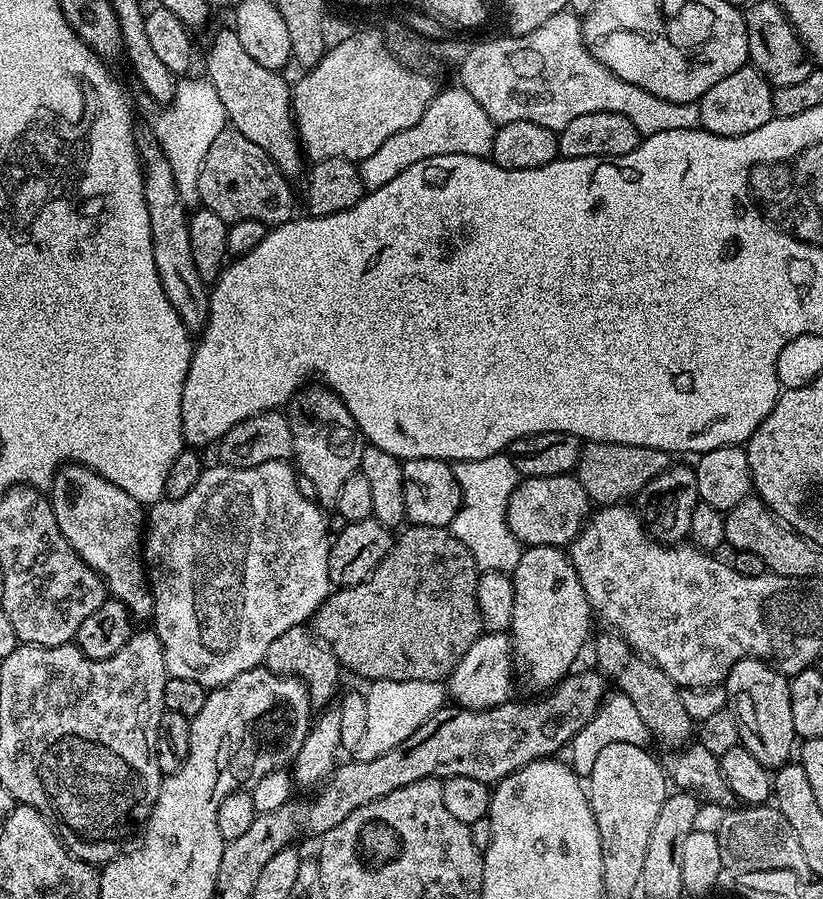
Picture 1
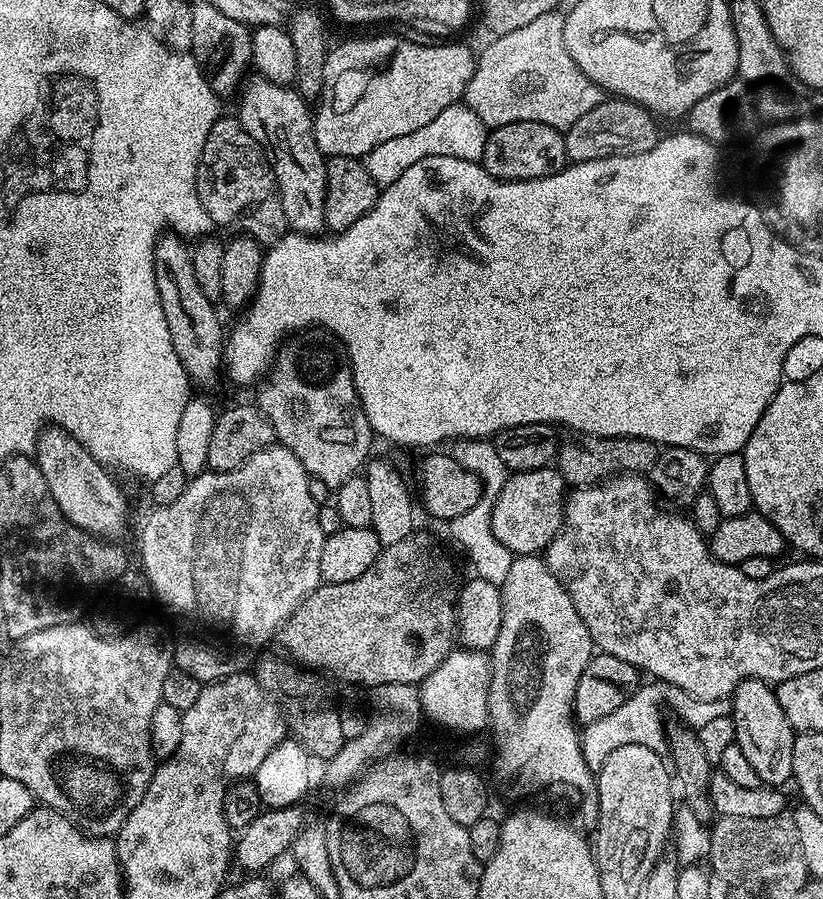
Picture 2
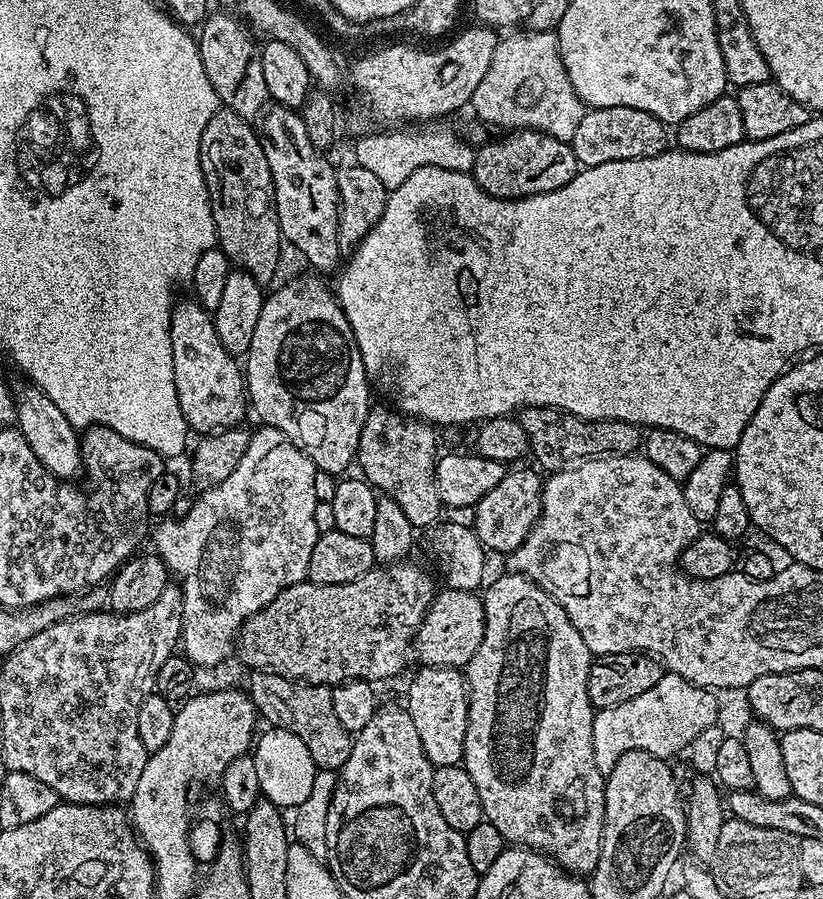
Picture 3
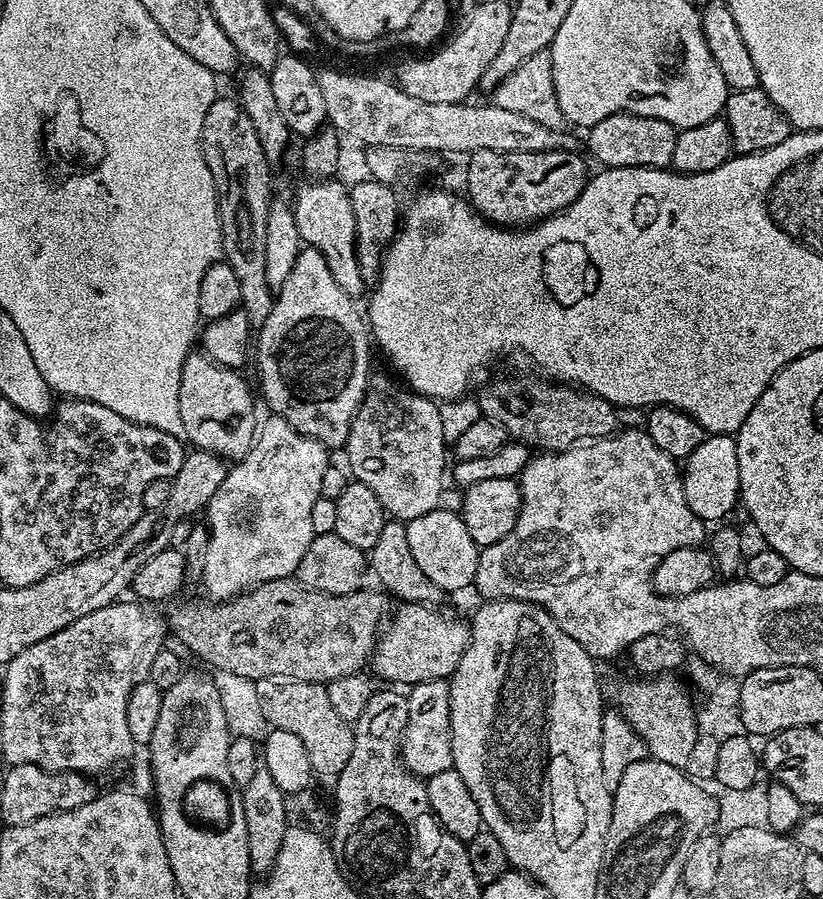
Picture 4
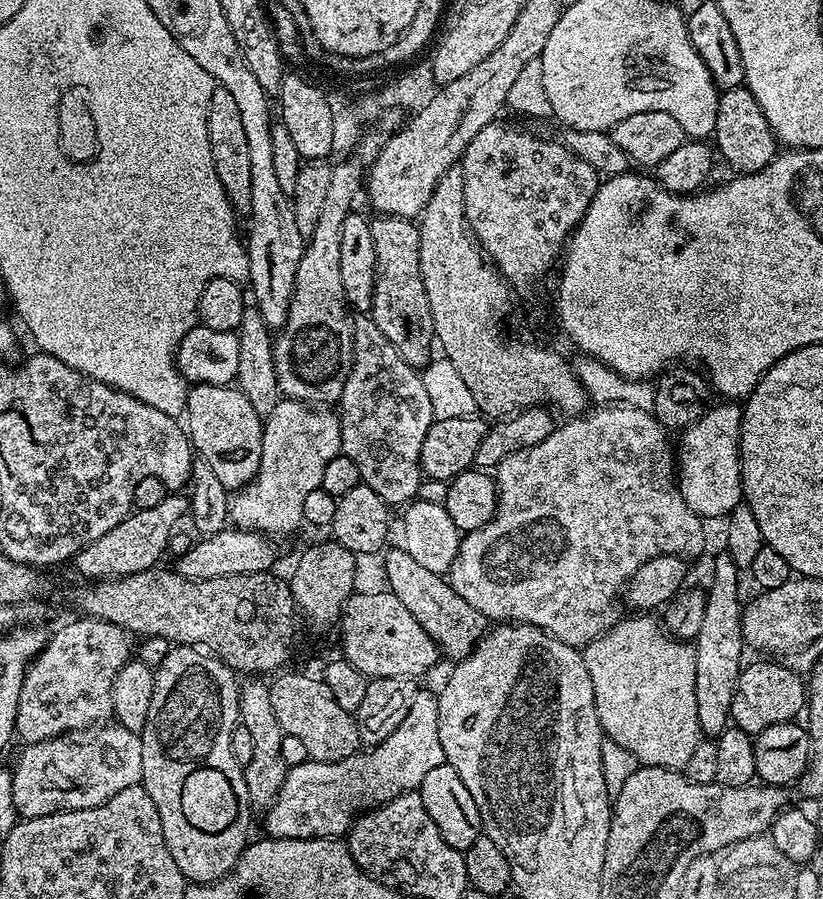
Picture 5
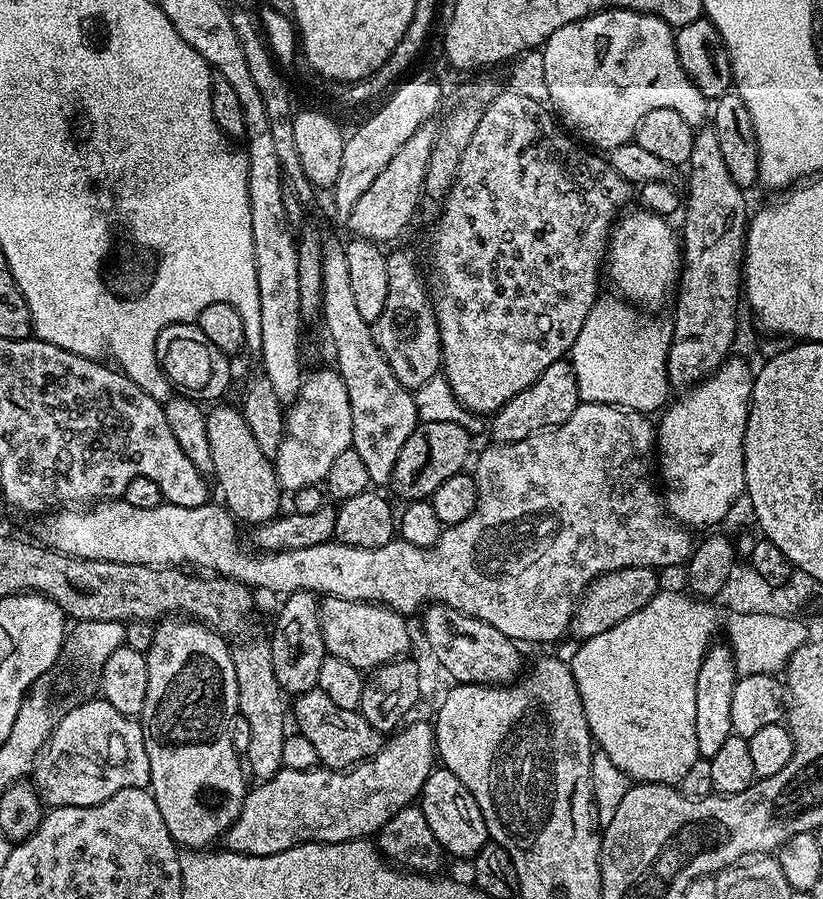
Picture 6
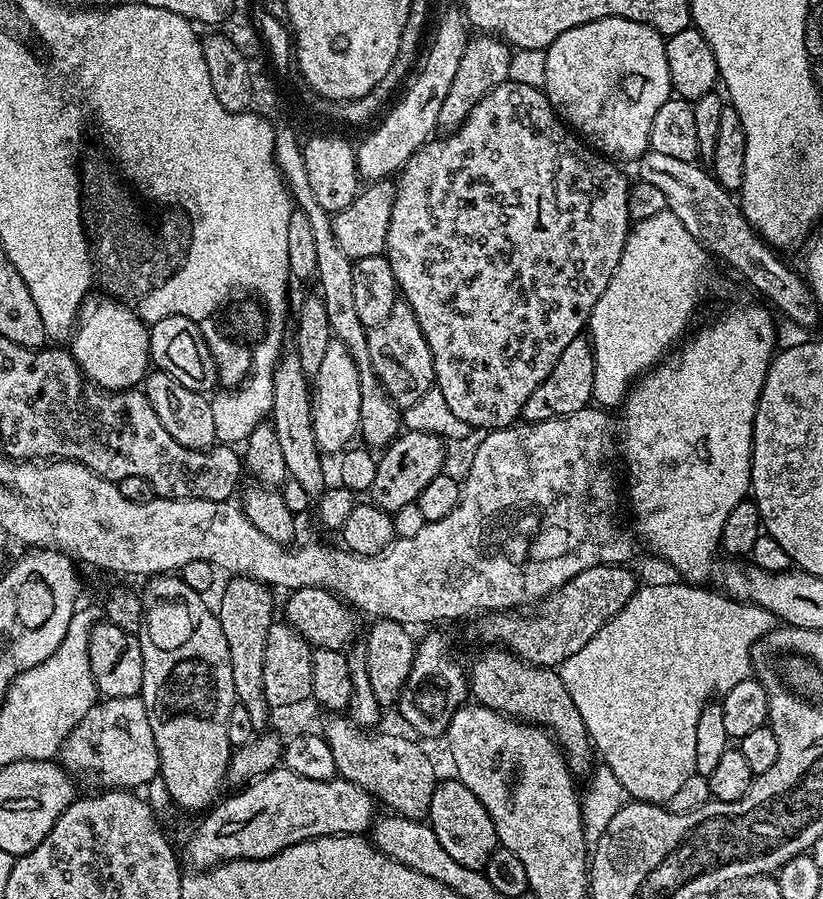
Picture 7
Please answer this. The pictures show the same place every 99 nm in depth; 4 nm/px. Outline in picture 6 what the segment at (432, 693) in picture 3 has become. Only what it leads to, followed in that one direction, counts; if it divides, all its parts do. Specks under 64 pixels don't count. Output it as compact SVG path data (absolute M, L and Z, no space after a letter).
M424 720L417 724L405 723L389 740L392 740L389 744L388 741L381 743L374 755L347 770L323 766L309 766L306 770L283 767L272 780L259 781L255 785L257 788L249 787L238 818L222 837L223 843L228 843L225 844L227 851L265 856L290 850L299 844L333 844L375 837L380 828L394 818L394 814L409 807L419 797L438 760L436 734L429 721L428 724Z

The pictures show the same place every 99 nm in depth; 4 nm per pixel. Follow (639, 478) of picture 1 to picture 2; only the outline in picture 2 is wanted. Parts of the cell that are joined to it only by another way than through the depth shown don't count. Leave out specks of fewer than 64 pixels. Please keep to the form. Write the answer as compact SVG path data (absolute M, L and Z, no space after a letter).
M569 435L569 440L561 439L556 450L554 467L563 478L565 485L573 489L588 488L621 474L644 474L654 466L658 445L649 440L633 436L585 436Z

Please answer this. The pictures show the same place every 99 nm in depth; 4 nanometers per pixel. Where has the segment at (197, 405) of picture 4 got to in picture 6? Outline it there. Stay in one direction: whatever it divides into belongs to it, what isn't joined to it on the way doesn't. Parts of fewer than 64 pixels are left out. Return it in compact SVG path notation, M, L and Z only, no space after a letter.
M239 407L216 408L213 412L209 411L207 417L206 434L210 438L210 458L214 462L211 475L224 495L223 507L227 508L237 521L245 520L248 526L275 520L282 512L282 489L273 461L266 454L262 454L250 426L246 426L243 411Z

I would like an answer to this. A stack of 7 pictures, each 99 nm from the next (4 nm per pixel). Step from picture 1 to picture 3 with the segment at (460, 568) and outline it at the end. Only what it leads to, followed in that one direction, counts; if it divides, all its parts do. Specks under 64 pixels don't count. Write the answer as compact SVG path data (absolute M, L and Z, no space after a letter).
M392 562L387 566L373 566L366 574L354 578L354 582L342 582L341 584L313 584L311 582L305 582L282 590L282 594L278 594L278 598L274 598L274 602L270 602L262 610L258 610L258 614L251 616L240 627L236 637L235 651L238 653L238 656L240 652L241 662L248 667L248 670L267 670L275 672L278 676L284 676L287 680L295 680L305 684L327 684L329 686L335 686L347 680L379 682L379 680L388 680L391 676L398 675L403 670L408 656L410 660L410 649L413 647L416 639L416 632L420 628L420 623L424 621L428 607L432 605L433 596L438 591L437 585L432 585L431 578L418 565L408 563Z

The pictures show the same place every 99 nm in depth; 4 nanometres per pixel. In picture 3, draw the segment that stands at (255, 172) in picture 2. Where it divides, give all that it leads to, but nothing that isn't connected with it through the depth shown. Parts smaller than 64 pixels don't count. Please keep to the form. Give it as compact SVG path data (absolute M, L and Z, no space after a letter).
M217 110L206 122L200 143L200 165L214 214L214 236L229 265L250 274L262 286L276 276L282 237L278 226L274 182L257 129L238 114Z

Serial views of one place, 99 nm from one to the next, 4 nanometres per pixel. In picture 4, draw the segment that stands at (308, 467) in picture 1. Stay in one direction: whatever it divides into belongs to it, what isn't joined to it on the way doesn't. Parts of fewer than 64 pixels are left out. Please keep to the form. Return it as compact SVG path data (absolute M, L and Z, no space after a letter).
M307 246L301 247L298 258L294 258L294 267L290 270L290 275L286 277L286 282L275 289L272 309L270 314L266 314L266 322L258 329L258 335L254 340L254 364L256 360L256 372L260 375L260 392L264 395L264 400L268 403L268 412L274 416L281 416L290 426L294 426L296 432L310 437L311 440L317 440L319 444L324 445L329 450L343 449L348 440L348 428L352 424L354 414L360 409L360 403L364 400L364 391L368 388L368 378L370 369L368 369L368 344L370 348L370 329L366 323L365 317L356 309L357 301L334 282L334 277L330 275L330 266L326 266L326 260L318 250Z

